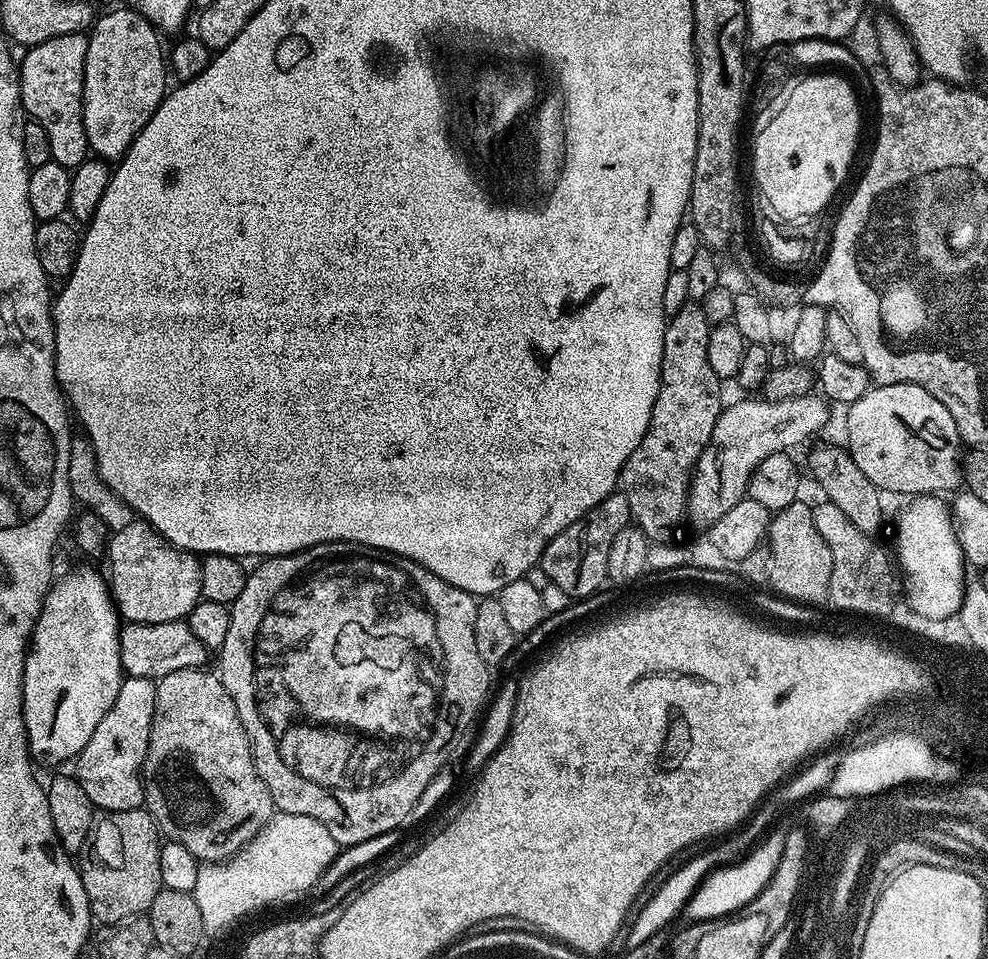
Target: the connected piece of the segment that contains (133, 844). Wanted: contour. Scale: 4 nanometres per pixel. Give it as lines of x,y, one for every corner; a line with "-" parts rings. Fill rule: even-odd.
143,807
121,812
106,812
93,823
92,834
84,843
84,851
79,857
78,867
86,890
90,912
101,925
123,925
125,922
132,921
136,917
143,917
147,913
155,896
162,889
160,882
162,878
161,843
162,836
156,823
152,820
151,814

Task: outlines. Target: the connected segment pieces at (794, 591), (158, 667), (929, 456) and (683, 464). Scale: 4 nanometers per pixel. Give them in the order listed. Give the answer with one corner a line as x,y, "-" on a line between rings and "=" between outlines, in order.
797,498
793,504
769,519
766,537
766,546
771,550
768,584
775,595
785,600
820,606
828,600
832,559
830,546
822,542
822,534
818,534
818,526
814,526
812,510
811,503
807,504
804,498
=
184,620
157,624
125,623
120,630
120,653
122,666
128,676
146,678
153,682
160,681
164,675
171,674
174,670
203,669
210,656
210,650
198,642
=
878,384
869,387
858,402
847,405
848,421
844,428
848,431
846,450
854,458
858,470
874,482
881,493
901,492
907,498
917,496
934,496
955,493
962,484
962,441
958,434
958,426
954,426
954,418
950,418
950,410
934,398
922,386
917,384
=
687,302
674,313
664,325
664,349
662,350
662,366
660,367
660,385
658,398
654,398
654,406
650,414
650,426
638,442
634,454
626,458
624,468
620,472
619,487
624,493
626,502
630,502
631,523
648,536
649,541
670,544
677,539
676,528
682,524
686,512
688,486
692,482
692,472
696,469
702,450
710,442
710,434
714,434
714,426
722,411
720,404
720,388
722,382
714,374
710,366
710,358
706,354
706,342
710,338
710,325
703,307
696,302

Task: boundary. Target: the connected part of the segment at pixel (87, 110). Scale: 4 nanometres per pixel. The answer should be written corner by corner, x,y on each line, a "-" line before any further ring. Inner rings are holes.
121,6
108,12
93,23
87,33
88,49
84,67
84,125
88,147
101,160
119,161
124,151
134,142
134,138
150,122
154,110
166,95
164,83
170,80
166,71
166,52
160,49
161,33
141,12

